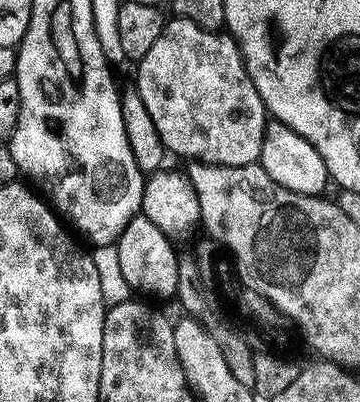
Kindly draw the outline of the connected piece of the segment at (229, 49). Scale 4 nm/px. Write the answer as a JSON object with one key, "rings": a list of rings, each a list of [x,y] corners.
{"rings":[[[180,18],[166,19],[163,34],[159,34],[159,38],[151,45],[151,50],[147,50],[147,54],[136,65],[137,83],[135,83],[136,92],[143,100],[144,106],[147,108],[148,114],[155,124],[155,130],[170,153],[173,152],[177,156],[186,156],[187,159],[193,160],[189,162],[200,162],[205,166],[222,164],[223,166],[247,166],[260,161],[261,151],[263,150],[263,140],[265,138],[265,126],[267,123],[267,113],[263,98],[259,98],[259,90],[255,90],[255,82],[251,82],[251,78],[245,69],[245,59],[241,57],[241,52],[237,48],[237,43],[233,41],[233,37],[224,31],[208,32],[199,26],[195,26],[195,22],[183,20]]]}

